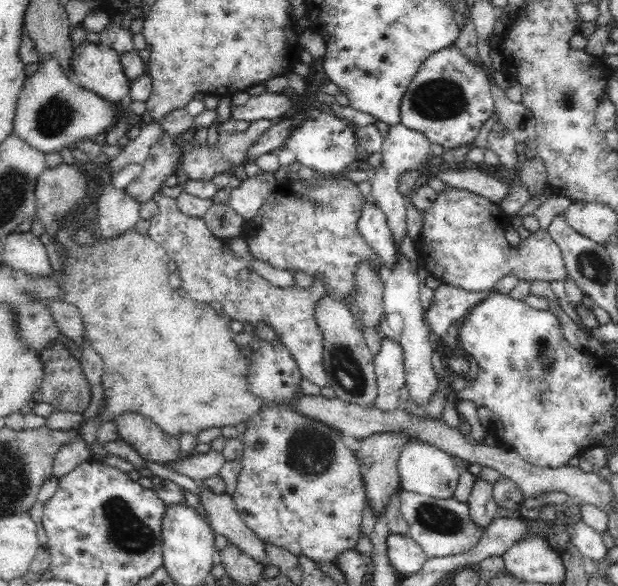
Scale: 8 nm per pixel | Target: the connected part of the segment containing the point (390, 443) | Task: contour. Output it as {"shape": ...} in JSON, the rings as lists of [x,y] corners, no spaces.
{"shape":[[[380,432],[374,434],[366,440],[362,440],[360,446],[360,470],[366,482],[366,502],[370,504],[370,508],[376,512],[376,516],[380,516],[380,512],[384,512],[388,500],[402,490],[400,486],[400,474],[398,474],[398,460],[400,460],[400,452],[404,450],[406,444],[418,442],[412,436],[408,436],[408,432]]]}

